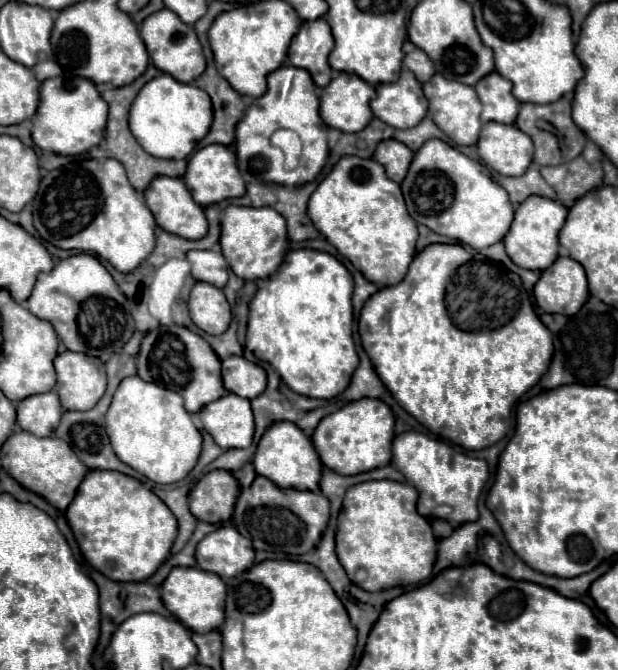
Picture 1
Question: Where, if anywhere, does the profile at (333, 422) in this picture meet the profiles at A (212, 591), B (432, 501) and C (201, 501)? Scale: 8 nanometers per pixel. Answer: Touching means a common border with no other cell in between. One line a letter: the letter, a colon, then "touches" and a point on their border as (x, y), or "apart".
A: apart
B: touches (391, 449)
C: apart

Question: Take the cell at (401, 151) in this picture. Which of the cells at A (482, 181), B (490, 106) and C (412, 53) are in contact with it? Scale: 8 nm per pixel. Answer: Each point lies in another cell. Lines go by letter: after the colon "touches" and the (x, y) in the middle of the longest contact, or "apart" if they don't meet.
A: touches (408, 167)
B: apart
C: apart

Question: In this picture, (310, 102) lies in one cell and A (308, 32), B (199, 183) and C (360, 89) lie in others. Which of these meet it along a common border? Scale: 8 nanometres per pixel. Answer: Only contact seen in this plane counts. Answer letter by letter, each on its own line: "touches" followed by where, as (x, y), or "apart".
A: touches (307, 72)
B: touches (237, 163)
C: touches (319, 110)

